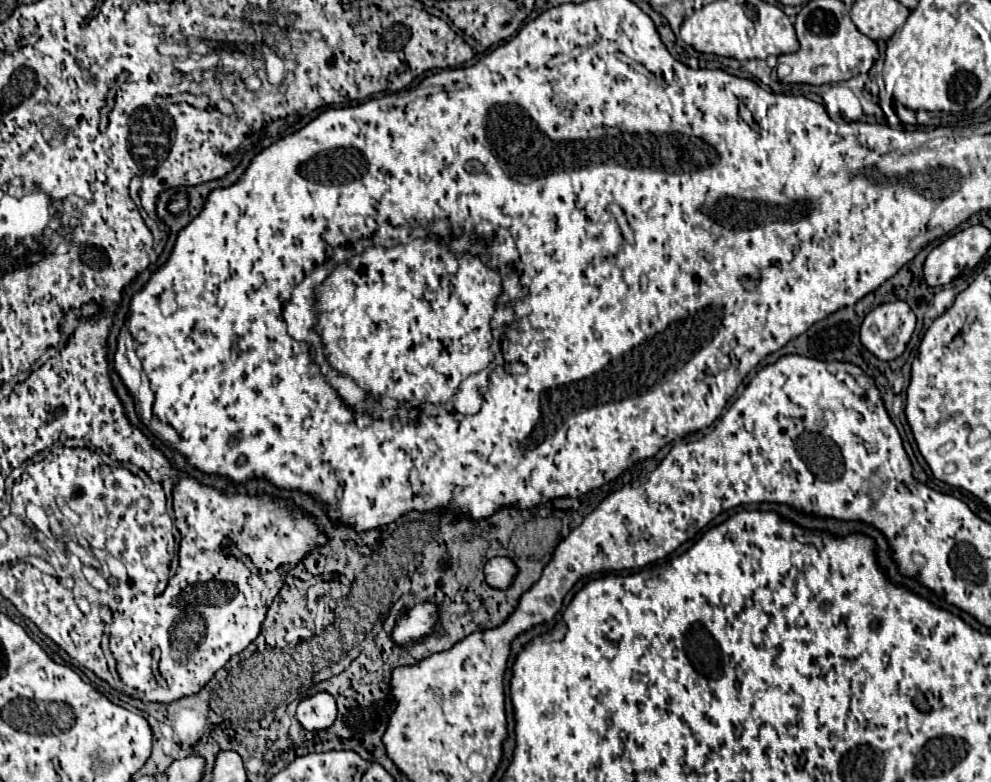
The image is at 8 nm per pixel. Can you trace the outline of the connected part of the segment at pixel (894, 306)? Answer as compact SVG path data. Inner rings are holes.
M896 300L888 307L873 309L861 325L861 343L881 361L897 359L915 329L915 313L904 301Z

